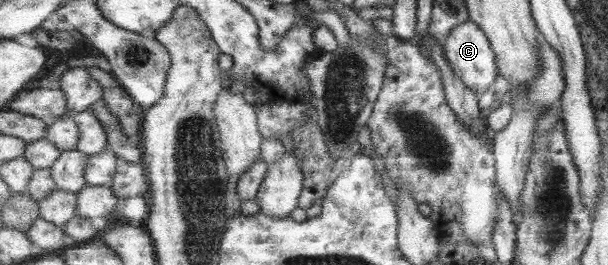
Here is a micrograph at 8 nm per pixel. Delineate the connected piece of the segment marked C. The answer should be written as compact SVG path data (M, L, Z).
M468 21L455 27L447 36L443 48L445 57L448 59L455 75L462 79L471 91L480 94L482 91L493 87L493 83L495 83L499 74L496 52L492 48L488 36L476 23Z

